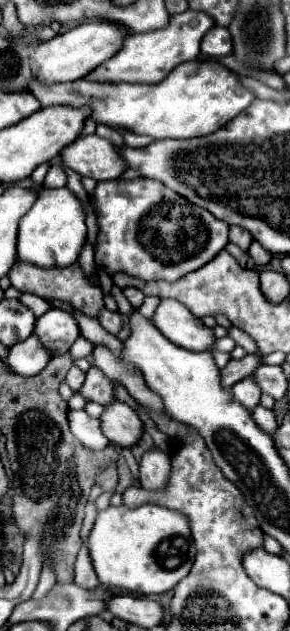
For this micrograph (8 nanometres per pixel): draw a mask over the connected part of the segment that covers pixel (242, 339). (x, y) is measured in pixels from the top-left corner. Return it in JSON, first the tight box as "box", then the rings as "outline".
{"box":[229,328,255,354],"outline":[[[231,328],[229,336],[237,342],[237,346],[245,348],[245,350],[247,350],[247,354],[255,354],[255,344],[253,344],[253,340],[251,340],[245,332],[239,332],[239,328]]]}

